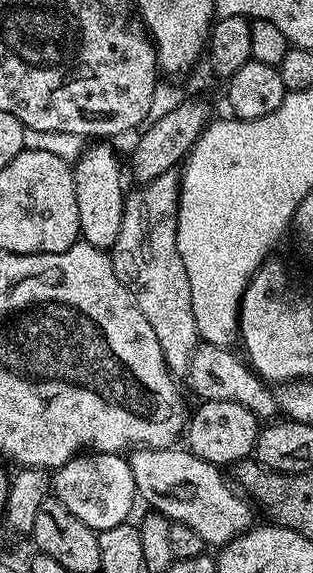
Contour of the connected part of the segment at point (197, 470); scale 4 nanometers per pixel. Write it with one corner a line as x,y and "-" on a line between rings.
136,447
131,450
127,462
134,475
139,500
145,501
148,507
169,521
186,523
186,527
198,531
205,546
229,545
235,537
240,537
253,528
253,502
243,492
237,491
229,478
228,482
220,474
223,473
221,466
198,459
198,455
194,455
187,447

